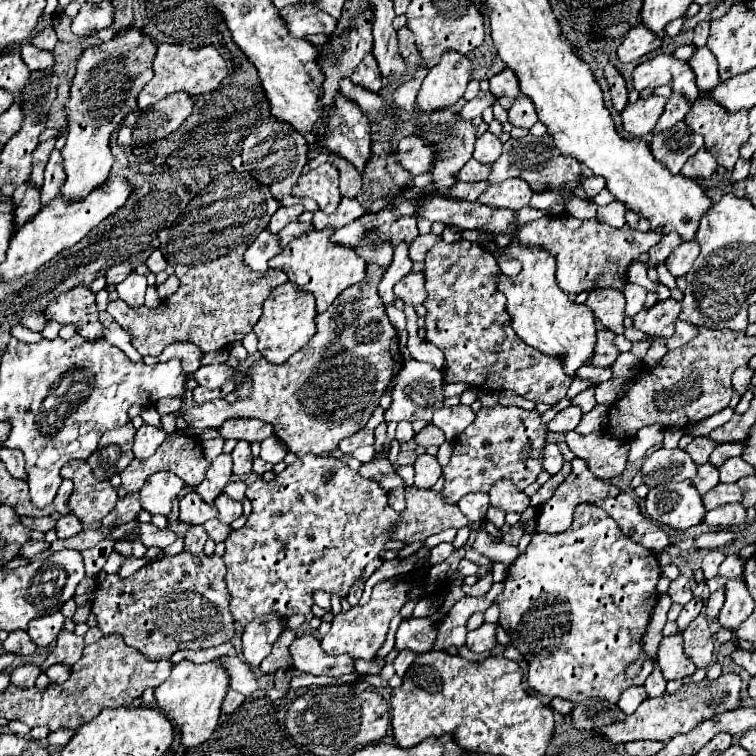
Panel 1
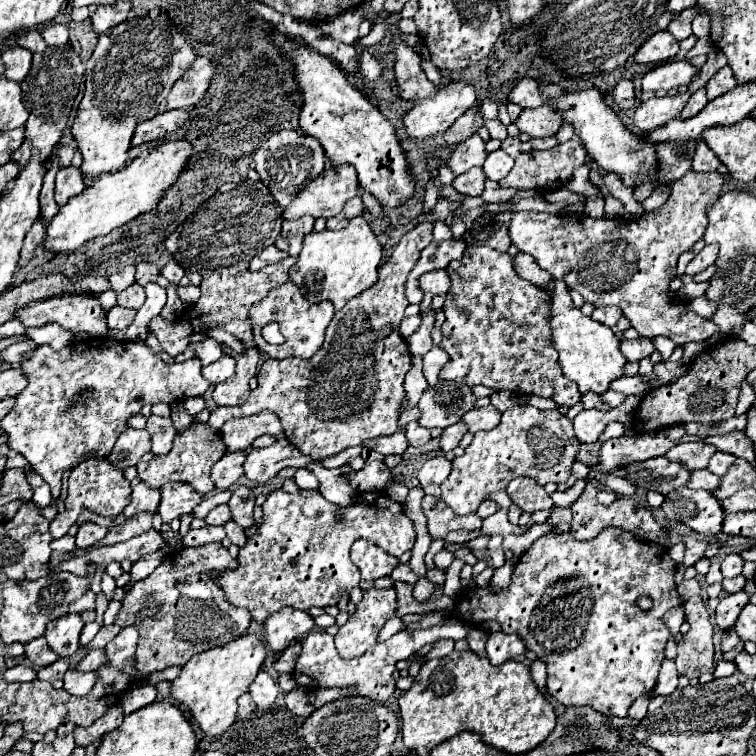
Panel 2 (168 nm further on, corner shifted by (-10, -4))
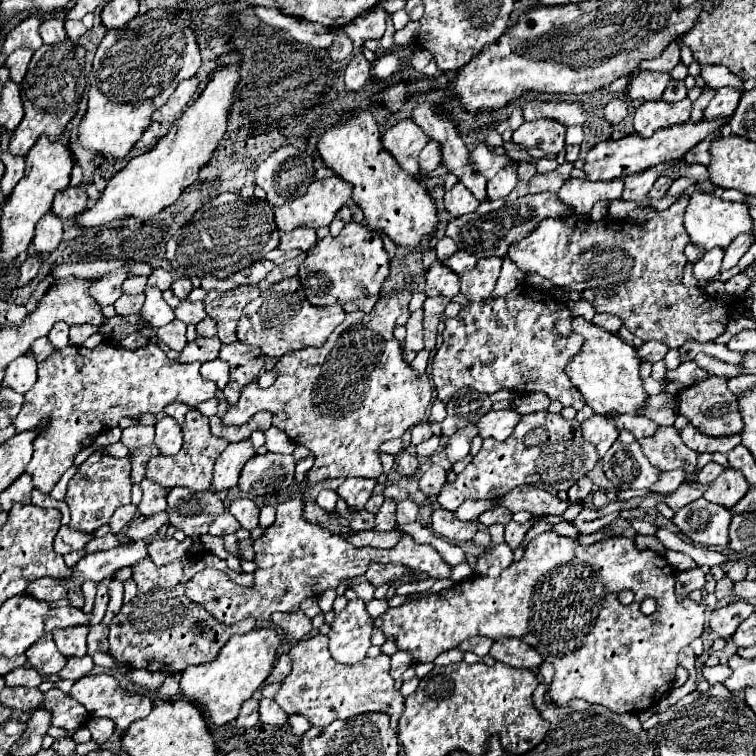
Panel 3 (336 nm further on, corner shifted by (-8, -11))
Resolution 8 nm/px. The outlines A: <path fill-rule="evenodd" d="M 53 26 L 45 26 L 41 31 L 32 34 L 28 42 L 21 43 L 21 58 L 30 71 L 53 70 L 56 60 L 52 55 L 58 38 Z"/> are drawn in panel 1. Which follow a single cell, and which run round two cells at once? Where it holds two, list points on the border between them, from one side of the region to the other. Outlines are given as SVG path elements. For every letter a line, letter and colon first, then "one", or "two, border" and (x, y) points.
A: two, border (28, 41), (40, 49), (51, 52)

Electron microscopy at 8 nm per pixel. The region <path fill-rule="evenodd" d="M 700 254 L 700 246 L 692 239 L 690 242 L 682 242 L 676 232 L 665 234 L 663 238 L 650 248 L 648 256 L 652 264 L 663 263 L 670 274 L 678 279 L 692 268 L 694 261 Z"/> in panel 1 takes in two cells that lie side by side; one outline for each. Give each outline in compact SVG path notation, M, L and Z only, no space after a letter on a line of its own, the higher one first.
M676 232L663 235L660 242L650 248L648 253L650 262L652 262L652 264L665 262L666 258L673 252L674 248L680 244L682 244L682 239L680 239L680 235L677 235Z
M692 239L690 242L682 242L676 246L663 264L668 268L670 274L678 279L678 277L686 275L692 268L699 254L700 246L695 239Z

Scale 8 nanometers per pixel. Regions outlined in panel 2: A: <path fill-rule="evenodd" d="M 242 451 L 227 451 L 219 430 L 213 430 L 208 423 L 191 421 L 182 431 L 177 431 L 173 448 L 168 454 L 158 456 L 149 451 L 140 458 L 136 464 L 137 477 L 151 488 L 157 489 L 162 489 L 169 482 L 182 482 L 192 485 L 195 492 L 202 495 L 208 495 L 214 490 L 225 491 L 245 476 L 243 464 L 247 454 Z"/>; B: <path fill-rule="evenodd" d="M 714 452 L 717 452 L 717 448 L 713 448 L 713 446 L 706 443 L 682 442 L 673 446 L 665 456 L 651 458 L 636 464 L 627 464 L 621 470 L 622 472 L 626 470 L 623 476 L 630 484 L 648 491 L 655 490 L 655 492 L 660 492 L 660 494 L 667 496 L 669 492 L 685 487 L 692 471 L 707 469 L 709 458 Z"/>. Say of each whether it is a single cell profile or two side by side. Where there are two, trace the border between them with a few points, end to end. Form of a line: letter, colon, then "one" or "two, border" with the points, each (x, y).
A: two, border (227, 451), (210, 468), (210, 478), (216, 489)
B: two, border (664, 457), (678, 461), (691, 471)

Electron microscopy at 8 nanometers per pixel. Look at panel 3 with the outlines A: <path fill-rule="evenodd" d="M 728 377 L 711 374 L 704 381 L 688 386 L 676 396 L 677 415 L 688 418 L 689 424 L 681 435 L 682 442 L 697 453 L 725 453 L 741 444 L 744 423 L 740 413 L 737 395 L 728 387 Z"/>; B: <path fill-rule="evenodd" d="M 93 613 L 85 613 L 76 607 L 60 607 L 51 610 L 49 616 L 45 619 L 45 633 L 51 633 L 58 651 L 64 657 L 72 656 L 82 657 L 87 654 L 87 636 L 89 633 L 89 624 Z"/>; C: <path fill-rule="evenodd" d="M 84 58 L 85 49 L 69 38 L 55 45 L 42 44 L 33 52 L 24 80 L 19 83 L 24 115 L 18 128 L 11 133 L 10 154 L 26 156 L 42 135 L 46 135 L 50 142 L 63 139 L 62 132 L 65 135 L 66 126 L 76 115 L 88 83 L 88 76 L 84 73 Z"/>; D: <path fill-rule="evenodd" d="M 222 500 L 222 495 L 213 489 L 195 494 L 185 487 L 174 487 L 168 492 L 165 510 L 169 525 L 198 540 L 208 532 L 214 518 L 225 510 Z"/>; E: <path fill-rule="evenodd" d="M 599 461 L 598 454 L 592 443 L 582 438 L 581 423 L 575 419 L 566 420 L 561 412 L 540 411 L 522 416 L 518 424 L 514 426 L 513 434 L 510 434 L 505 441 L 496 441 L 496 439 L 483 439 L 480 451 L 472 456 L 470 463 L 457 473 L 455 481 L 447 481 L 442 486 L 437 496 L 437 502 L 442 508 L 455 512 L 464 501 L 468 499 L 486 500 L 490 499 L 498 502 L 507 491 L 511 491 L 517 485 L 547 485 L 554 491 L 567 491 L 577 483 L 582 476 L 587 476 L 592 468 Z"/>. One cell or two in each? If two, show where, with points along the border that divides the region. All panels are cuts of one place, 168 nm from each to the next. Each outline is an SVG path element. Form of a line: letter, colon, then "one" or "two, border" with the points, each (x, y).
A: two, border (689, 424), (691, 423), (705, 434), (711, 436), (730, 433), (740, 434)
B: two, border (88, 625), (75, 624), (63, 628), (54, 628), (51, 632)
C: one
D: one
E: one

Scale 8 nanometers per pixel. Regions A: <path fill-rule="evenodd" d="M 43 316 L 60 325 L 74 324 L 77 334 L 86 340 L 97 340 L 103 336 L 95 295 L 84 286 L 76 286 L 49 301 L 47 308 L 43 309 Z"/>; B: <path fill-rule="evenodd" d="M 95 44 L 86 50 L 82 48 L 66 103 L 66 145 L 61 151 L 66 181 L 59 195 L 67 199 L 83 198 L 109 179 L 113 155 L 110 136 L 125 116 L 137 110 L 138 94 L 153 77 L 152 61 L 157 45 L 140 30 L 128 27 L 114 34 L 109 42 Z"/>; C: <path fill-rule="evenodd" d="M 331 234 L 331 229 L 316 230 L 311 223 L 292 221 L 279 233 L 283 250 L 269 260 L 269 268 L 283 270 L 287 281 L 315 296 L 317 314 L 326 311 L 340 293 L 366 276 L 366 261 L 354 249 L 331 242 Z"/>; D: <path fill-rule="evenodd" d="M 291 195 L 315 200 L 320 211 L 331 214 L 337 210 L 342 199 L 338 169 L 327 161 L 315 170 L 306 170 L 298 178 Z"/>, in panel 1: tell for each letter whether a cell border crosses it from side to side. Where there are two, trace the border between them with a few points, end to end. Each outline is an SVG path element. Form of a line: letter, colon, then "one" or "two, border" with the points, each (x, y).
A: one
B: one
C: two, border (314, 229), (295, 236), (283, 247)
D: one

